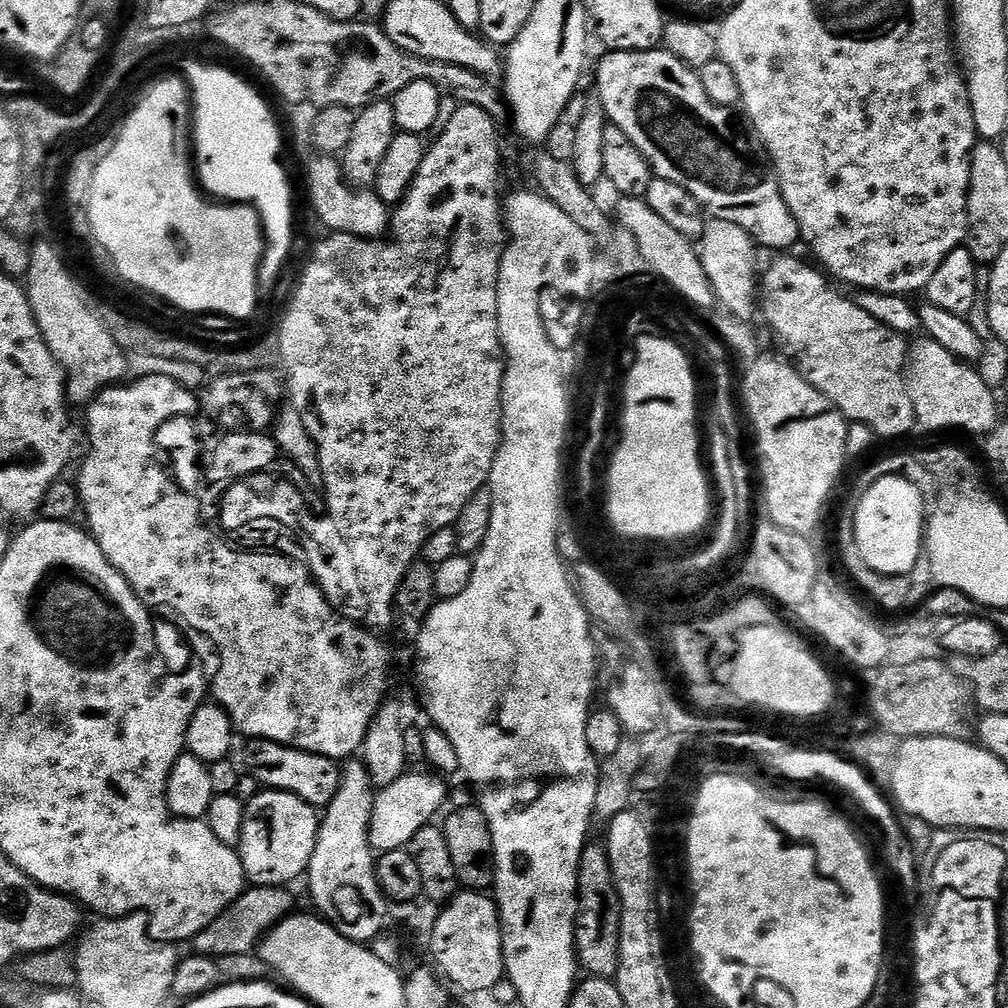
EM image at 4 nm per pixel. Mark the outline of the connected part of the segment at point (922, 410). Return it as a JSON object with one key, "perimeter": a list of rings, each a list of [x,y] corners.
{"perimeter":[[[920,338],[917,344],[911,345],[907,373],[916,423],[921,429],[924,427],[928,432],[940,432],[943,428],[961,428],[964,432],[987,434],[996,427],[997,393],[982,382],[971,363],[956,360],[946,346]]]}

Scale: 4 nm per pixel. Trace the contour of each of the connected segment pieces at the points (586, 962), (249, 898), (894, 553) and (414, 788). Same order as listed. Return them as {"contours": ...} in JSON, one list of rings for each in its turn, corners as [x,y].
{"contours":[[[[589,842],[582,850],[574,922],[576,957],[581,969],[599,979],[613,979],[620,957],[620,899],[608,861],[608,849],[603,843]]],[[[249,887],[221,916],[214,918],[214,922],[210,922],[206,930],[202,930],[194,937],[192,942],[195,955],[219,958],[226,954],[252,952],[274,925],[279,924],[285,916],[293,915],[292,896],[288,892],[291,891],[287,887]]],[[[901,475],[883,476],[881,480],[873,480],[867,486],[869,488],[861,494],[860,501],[856,504],[856,512],[854,511],[854,515],[852,516],[852,529],[856,535],[856,545],[858,546],[858,550],[866,562],[866,566],[870,566],[874,570],[878,570],[887,576],[901,576],[902,574],[906,574],[922,558],[922,545],[926,540],[926,501],[924,495],[920,493],[918,486],[914,486],[908,479]]],[[[408,770],[396,782],[391,782],[385,788],[379,789],[375,793],[374,803],[372,805],[372,817],[368,823],[368,840],[372,843],[373,849],[377,853],[407,848],[410,838],[422,830],[422,826],[433,823],[437,818],[436,811],[440,807],[445,807],[450,791],[449,785],[444,785],[445,781],[439,775],[433,774],[428,770]]]]}

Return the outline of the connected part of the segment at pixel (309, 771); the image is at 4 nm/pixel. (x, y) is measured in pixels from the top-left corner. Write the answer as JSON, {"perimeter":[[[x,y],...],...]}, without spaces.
{"perimeter":[[[248,740],[242,768],[256,779],[257,785],[277,792],[289,792],[302,798],[317,810],[323,810],[334,798],[340,785],[341,765],[322,754],[310,754],[269,740]]]}

